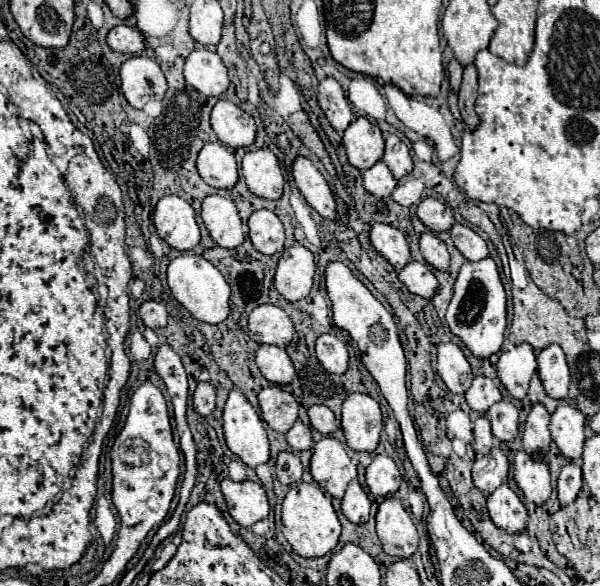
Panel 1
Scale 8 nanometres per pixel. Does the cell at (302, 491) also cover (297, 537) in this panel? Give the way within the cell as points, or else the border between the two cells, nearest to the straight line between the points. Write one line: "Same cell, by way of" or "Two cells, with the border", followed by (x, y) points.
Same cell, by way of (301, 509)

